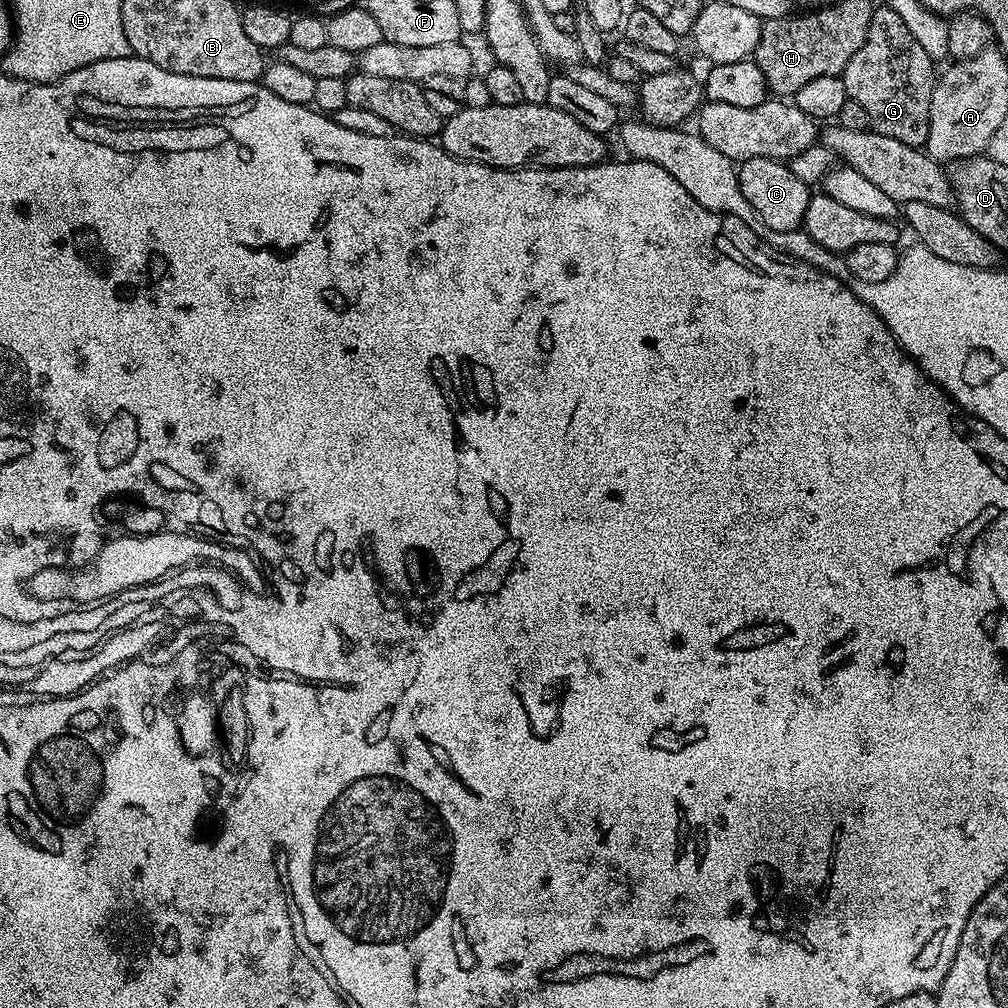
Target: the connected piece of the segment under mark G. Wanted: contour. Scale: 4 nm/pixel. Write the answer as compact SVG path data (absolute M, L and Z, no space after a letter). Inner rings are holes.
M876 6L872 10L870 30L866 30L866 42L846 62L842 79L849 100L866 109L871 131L920 148L928 143L930 102L938 79L938 68L932 64L935 64L933 56L922 50L918 38L910 34L910 26L892 8Z

